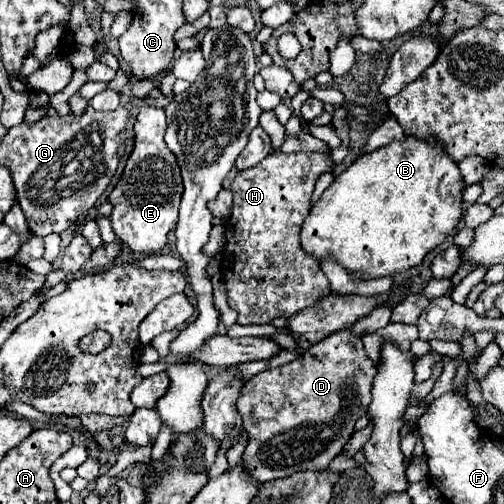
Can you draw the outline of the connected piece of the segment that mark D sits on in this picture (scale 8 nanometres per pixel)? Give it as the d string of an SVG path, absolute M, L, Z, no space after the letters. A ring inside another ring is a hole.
M338 331L322 339L320 343L312 345L292 363L250 377L238 399L238 413L250 435L250 443L242 455L248 475L260 483L266 483L278 477L290 477L292 473L298 471L326 469L352 437L354 423L360 417L366 417L374 375L376 375L376 365L374 361L368 361L368 355L364 351L360 351L358 337L344 335L344 331Z

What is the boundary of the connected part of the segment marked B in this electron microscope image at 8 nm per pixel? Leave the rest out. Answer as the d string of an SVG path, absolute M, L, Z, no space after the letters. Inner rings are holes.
M404 137L360 155L322 193L302 225L302 247L318 259L334 257L348 273L376 279L420 265L462 217L464 181L458 165L436 145Z

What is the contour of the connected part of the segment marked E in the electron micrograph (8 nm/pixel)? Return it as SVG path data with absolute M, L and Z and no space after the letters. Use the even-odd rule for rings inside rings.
M142 105L138 119L134 123L136 143L134 151L126 163L126 169L110 195L114 211L110 215L114 233L122 243L138 253L156 253L166 245L166 235L176 227L180 197L182 197L182 177L174 153L164 143L166 115L164 109Z

